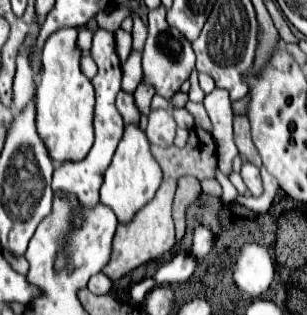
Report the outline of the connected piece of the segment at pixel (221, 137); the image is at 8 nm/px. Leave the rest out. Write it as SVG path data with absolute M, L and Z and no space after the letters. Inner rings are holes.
M213 89L203 101L213 126L212 136L216 143L219 169L223 175L231 175L233 159L237 157L237 147L233 141L233 109L227 91Z

